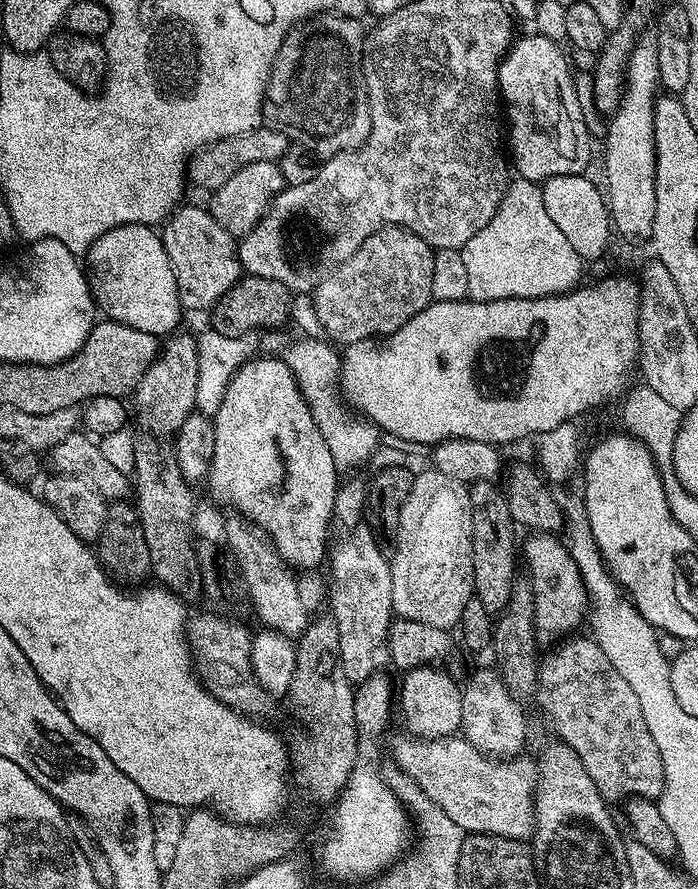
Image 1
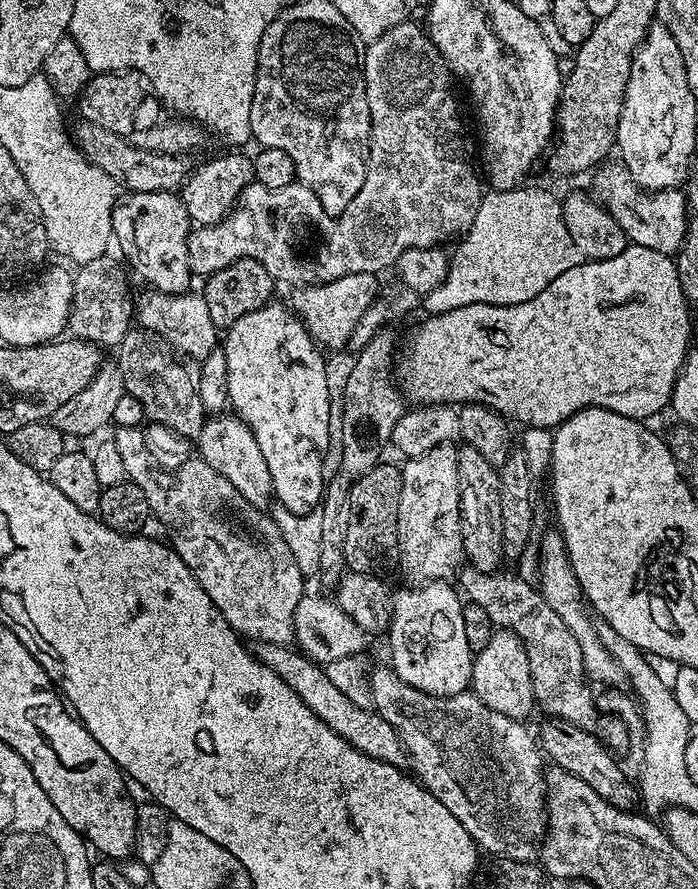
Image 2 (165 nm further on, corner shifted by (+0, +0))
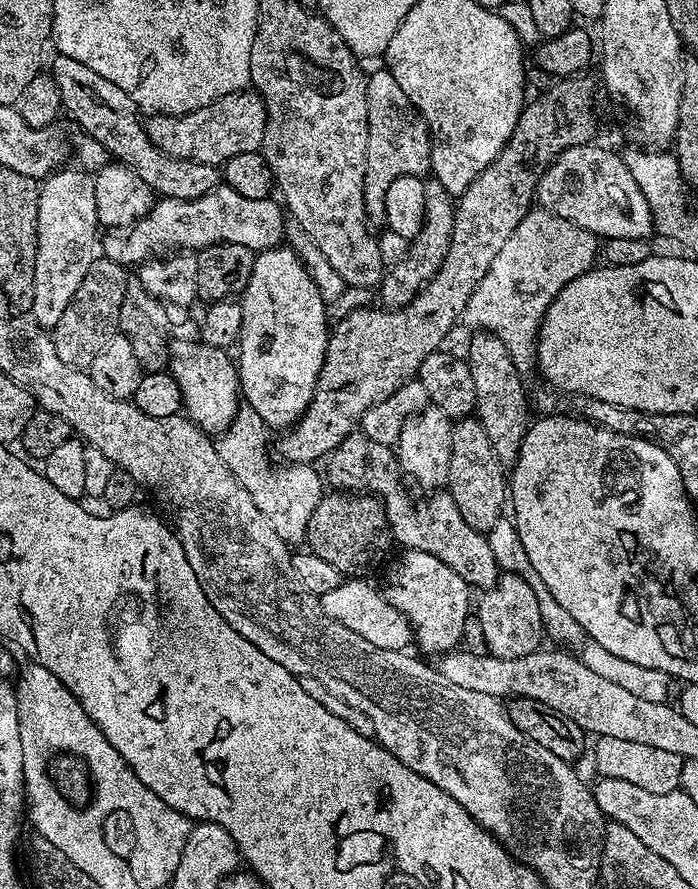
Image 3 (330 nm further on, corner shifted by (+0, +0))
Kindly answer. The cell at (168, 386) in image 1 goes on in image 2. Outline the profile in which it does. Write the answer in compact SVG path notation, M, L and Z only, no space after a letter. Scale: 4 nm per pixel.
M149 291L149 296L139 297L134 308L134 320L145 332L155 334L164 343L172 346L177 353L185 352L185 357L202 361L218 346L218 329L210 319L210 310L203 295L187 292Z

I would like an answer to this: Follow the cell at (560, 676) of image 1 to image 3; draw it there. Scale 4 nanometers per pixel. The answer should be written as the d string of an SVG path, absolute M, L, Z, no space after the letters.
M357 430L336 447L336 451L331 453L331 460L332 480L336 483L333 485L337 489L344 490L351 485L353 489L367 490L379 497L388 515L392 539L401 549L442 558L442 562L446 562L446 566L450 566L458 578L468 583L469 589L487 590L498 583L502 575L502 564L494 558L494 550L490 550L487 535L474 530L474 526L470 526L470 522L458 514L458 506L447 490L433 491L429 495L432 497L417 512L412 509L412 500L404 489L400 463L396 461L396 453L389 445L374 442Z

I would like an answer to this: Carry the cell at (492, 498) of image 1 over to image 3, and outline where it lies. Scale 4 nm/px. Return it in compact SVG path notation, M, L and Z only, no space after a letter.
M465 418L453 423L446 490L458 506L458 514L462 514L462 518L466 518L474 530L486 534L505 515L506 472L494 454L494 446L490 446L490 438L486 438L486 430L479 419Z

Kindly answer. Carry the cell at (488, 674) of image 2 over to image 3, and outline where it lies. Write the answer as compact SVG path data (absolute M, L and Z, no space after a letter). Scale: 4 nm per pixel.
M501 575L498 583L483 593L480 609L474 615L482 622L482 631L486 633L486 642L491 655L498 658L522 658L531 652L541 651L546 635L538 598L531 583L520 576Z

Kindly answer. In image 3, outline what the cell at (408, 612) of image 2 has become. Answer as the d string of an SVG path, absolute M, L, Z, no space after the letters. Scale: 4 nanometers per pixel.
M404 550L399 554L401 556L397 558L396 565L388 572L386 595L390 603L412 625L415 647L420 647L421 650L419 649L419 651L421 653L429 652L432 658L439 658L445 652L457 651L462 644L464 623L470 614L470 608L468 608L468 595L470 595L468 583L462 578L458 578L458 574L454 574L454 570L450 570L450 566L446 566L446 562L442 562L442 558L434 558L434 554L413 552L411 550Z

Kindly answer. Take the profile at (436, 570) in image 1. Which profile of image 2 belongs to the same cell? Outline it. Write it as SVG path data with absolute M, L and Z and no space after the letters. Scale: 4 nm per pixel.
M439 444L434 450L430 450L421 456L414 456L405 459L402 464L402 498L398 498L398 550L400 551L399 571L404 571L409 576L409 581L417 585L427 584L434 580L447 581L448 575L459 569L465 563L464 543L460 533L460 487L458 486L458 458L456 457L456 448L452 444Z

